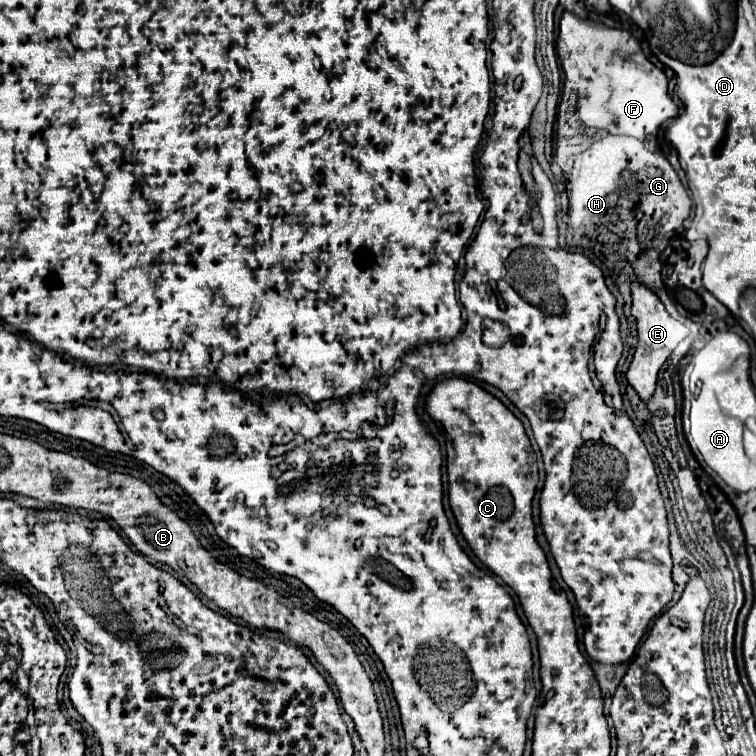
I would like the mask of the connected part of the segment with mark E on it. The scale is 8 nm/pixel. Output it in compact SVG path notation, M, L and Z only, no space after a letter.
M633 281L631 293L633 293L631 315L637 321L637 347L635 347L635 355L633 355L633 361L631 361L629 371L627 371L627 379L629 379L629 385L639 393L639 397L643 401L647 401L655 391L659 369L669 359L671 351L679 345L679 341L683 341L689 335L689 329L665 311L663 303L659 301L659 297L649 287Z

